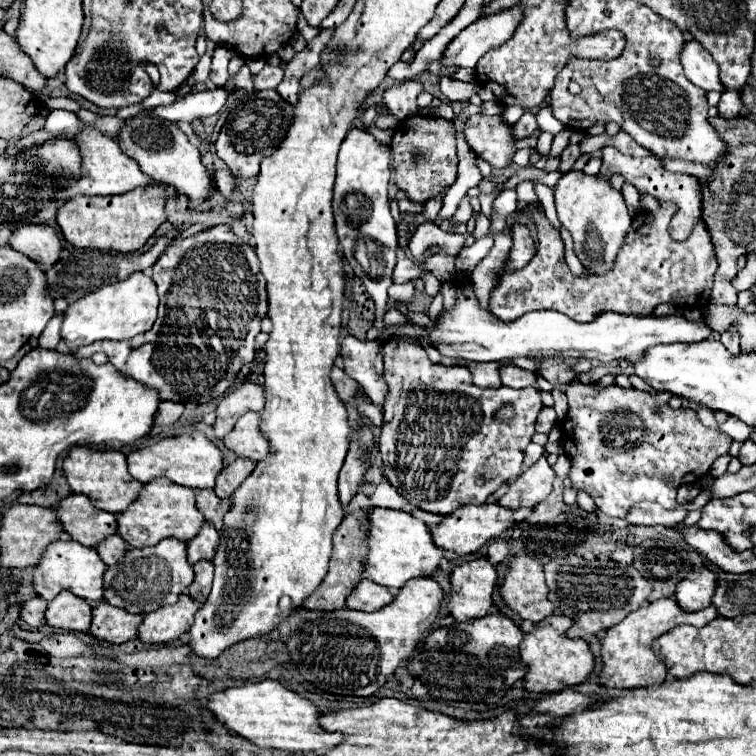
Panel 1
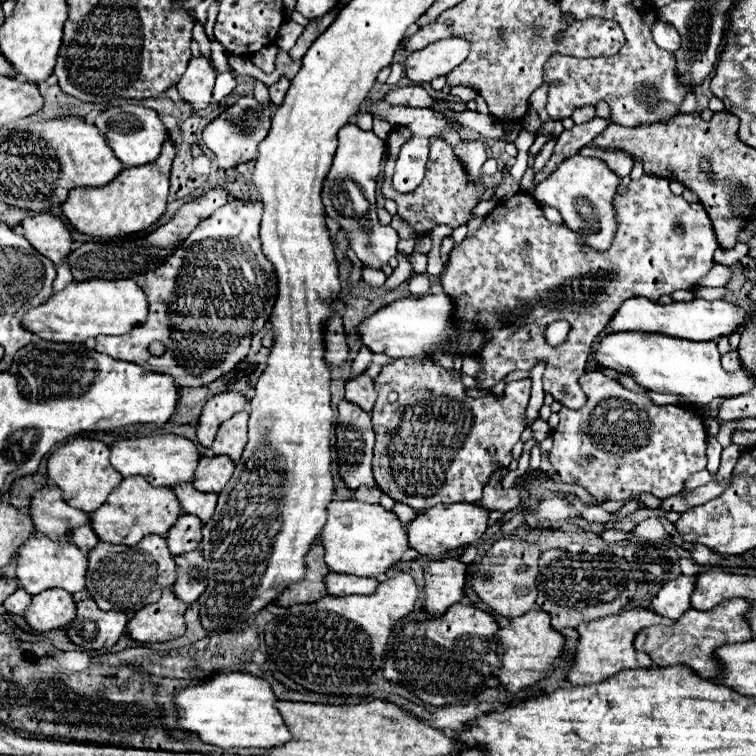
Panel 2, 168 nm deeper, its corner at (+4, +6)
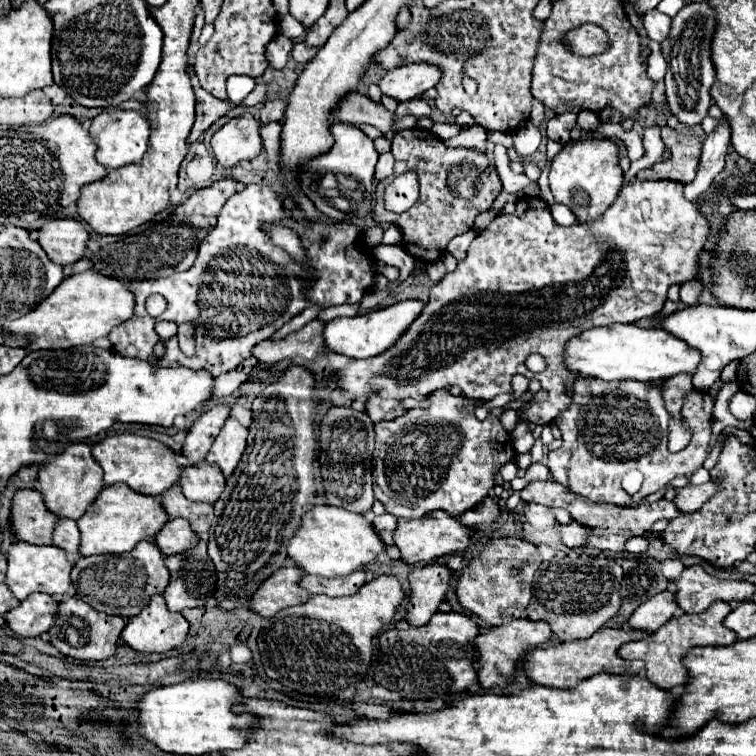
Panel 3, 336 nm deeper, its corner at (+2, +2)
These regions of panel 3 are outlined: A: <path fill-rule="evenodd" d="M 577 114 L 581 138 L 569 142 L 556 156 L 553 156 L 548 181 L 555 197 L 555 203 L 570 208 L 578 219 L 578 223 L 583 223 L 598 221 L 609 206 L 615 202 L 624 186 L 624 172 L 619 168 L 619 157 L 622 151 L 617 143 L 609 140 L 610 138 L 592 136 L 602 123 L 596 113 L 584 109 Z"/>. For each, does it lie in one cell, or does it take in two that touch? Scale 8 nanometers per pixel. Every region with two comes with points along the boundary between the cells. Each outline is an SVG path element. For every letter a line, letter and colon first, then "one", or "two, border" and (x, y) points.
A: one

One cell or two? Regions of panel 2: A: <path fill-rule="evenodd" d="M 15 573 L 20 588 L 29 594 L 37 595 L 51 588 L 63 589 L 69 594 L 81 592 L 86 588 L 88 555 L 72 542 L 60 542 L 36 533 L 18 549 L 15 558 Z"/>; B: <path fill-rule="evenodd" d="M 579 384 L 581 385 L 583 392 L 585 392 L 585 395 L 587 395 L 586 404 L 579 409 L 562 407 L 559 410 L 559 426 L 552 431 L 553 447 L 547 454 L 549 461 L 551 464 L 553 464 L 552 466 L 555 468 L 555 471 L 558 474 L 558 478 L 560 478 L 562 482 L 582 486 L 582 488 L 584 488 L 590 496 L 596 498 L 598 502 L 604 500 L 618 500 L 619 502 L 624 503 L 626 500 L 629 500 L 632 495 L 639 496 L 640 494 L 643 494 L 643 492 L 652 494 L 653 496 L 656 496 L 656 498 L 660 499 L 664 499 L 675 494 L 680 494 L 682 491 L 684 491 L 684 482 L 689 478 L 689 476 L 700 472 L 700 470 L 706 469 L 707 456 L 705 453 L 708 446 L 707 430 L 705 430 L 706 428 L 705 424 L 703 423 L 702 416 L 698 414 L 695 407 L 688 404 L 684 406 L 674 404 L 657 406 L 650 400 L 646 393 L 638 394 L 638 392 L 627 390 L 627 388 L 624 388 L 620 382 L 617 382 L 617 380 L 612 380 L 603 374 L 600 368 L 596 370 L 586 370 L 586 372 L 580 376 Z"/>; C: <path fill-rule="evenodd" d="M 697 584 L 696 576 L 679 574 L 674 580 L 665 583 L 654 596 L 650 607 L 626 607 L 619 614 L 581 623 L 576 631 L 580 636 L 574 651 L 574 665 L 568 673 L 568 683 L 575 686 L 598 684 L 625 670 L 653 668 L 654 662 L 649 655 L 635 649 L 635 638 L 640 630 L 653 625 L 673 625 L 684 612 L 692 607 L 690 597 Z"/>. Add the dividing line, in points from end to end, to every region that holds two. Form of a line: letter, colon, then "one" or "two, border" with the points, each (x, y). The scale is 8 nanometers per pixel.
A: one
B: one
C: two, border (650, 606), (655, 611), (675, 621)

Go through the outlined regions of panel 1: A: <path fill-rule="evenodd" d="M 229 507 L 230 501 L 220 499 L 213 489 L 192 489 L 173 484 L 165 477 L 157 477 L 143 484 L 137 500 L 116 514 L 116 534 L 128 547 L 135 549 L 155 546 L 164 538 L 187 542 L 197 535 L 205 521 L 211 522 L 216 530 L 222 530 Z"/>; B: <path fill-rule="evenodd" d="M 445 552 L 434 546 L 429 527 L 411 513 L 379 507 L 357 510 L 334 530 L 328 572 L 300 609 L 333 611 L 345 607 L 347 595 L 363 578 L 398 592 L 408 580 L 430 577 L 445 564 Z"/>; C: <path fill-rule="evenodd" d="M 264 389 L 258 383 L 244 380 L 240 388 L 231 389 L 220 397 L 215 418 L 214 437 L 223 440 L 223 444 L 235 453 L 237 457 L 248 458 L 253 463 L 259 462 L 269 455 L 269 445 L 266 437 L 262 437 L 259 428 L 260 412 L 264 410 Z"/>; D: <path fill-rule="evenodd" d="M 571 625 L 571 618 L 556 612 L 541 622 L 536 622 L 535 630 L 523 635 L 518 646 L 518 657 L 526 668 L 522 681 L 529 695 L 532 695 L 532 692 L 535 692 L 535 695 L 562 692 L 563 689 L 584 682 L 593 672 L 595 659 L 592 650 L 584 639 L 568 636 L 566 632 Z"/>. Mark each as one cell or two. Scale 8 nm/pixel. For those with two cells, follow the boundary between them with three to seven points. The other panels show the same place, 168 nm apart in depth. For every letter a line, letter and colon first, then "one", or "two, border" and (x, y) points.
A: two, border (194, 489), (193, 501), (198, 511), (206, 520)
B: two, border (368, 509), (366, 515), (368, 528), (365, 537), (365, 553), (361, 559), (363, 577)
C: two, border (259, 413), (257, 411), (246, 411), (223, 439)
D: one

